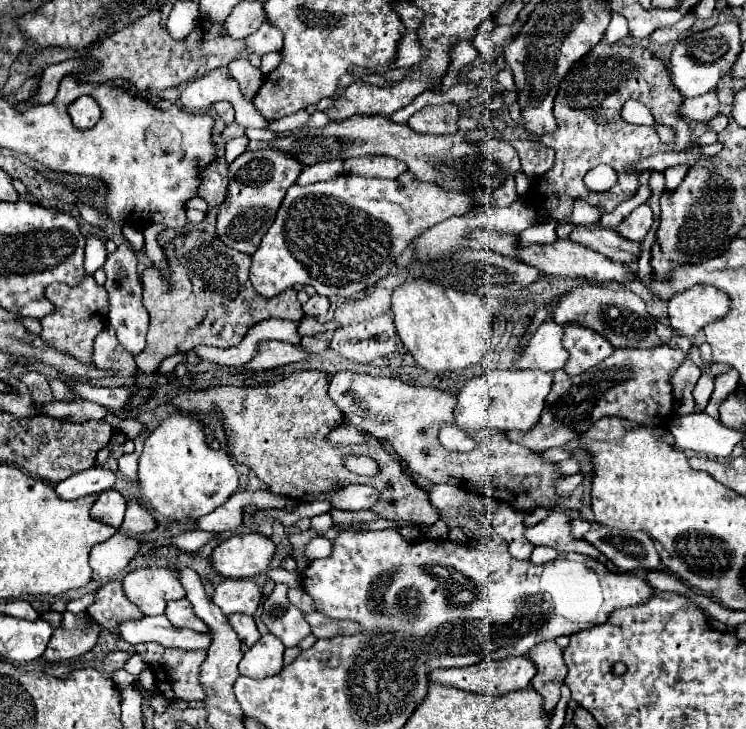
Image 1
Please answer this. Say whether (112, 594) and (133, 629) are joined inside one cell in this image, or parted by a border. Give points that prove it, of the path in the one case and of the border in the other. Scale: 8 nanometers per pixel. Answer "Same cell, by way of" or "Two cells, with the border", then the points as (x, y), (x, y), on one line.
Two cells, with the border (114, 632), (114, 628), (120, 622), (128, 621), (129, 619), (137, 620), (143, 618), (143, 615)

